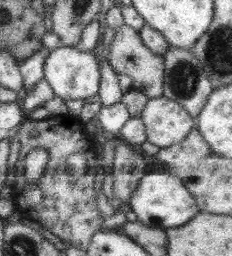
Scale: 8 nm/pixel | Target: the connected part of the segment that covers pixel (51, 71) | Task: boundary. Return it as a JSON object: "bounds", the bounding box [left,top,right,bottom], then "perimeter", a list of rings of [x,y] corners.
{"bounds":[43,46,101,100],"perimeter":[[[58,46],[45,60],[43,68],[44,80],[52,87],[55,96],[65,100],[80,100],[97,96],[100,92],[101,68],[91,51],[80,50],[77,46]]]}

